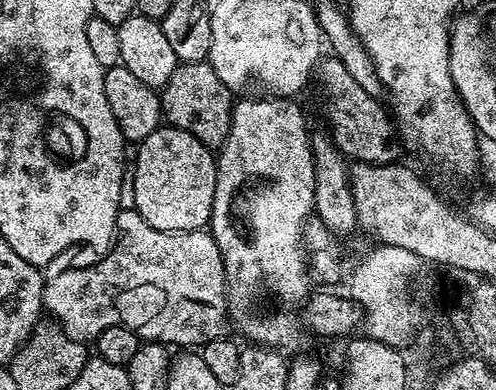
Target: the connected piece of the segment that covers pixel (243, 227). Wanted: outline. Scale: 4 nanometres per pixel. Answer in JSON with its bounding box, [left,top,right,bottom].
[208,98,314,350]

